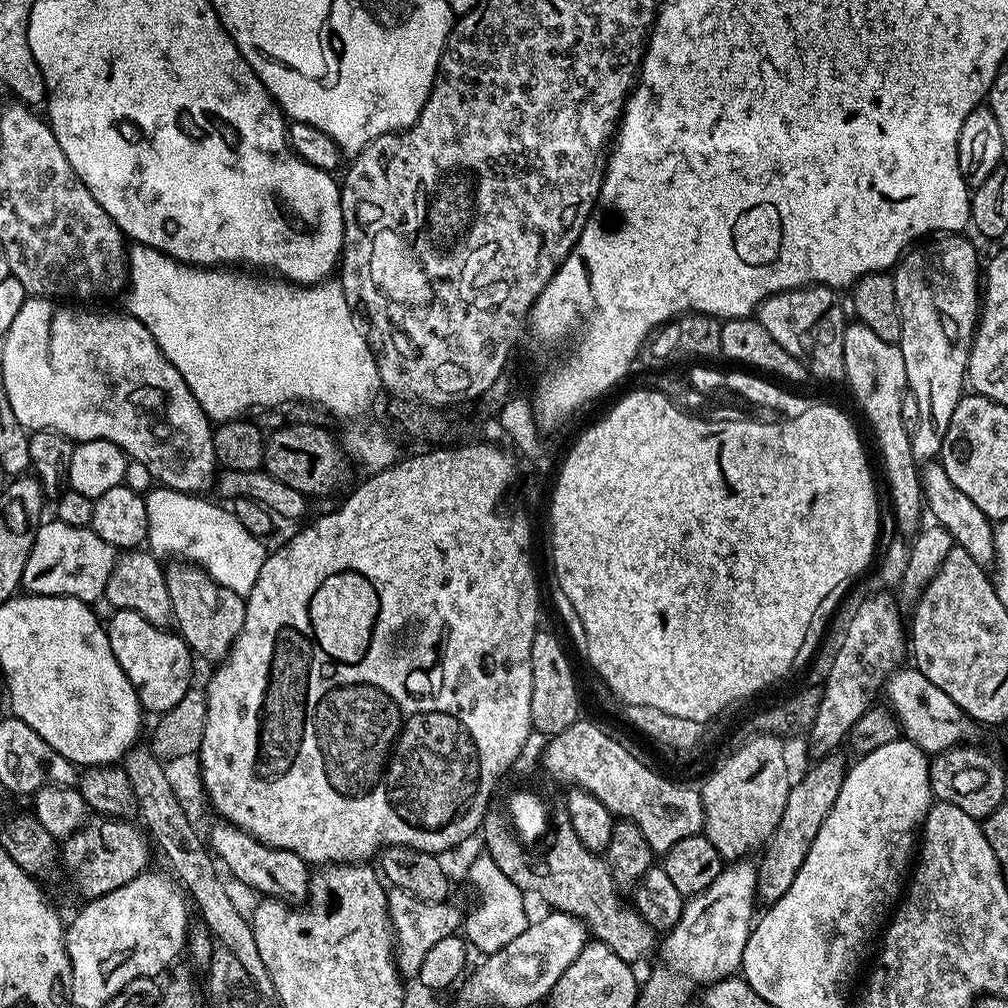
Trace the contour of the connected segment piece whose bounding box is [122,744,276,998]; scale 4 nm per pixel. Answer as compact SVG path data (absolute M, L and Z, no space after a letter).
M133 745L122 761L122 767L130 778L134 790L137 811L146 826L145 829L153 843L158 844L163 854L167 856L170 869L181 887L187 892L193 905L202 915L203 925L213 935L213 939L232 954L245 967L246 974L254 982L255 988L266 998L275 997L274 982L270 972L258 951L254 939L251 921L240 912L224 886L219 874L215 857L209 852L207 843L196 832L189 816L186 814L178 796L164 770L163 761L156 756L155 751L148 745Z

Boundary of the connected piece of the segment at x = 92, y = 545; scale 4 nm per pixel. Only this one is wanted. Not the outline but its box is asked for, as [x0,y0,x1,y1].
[20,518,118,602]

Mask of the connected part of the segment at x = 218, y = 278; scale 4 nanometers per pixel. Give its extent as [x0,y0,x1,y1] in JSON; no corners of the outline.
[126,243,382,422]

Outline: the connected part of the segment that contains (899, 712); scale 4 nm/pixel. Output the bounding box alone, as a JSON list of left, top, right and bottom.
[886,666,974,754]

